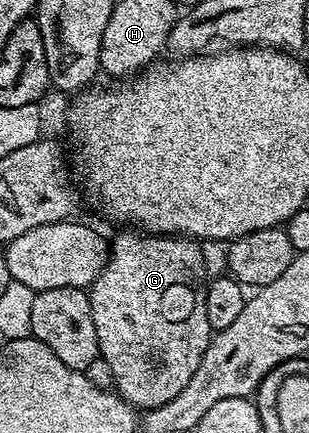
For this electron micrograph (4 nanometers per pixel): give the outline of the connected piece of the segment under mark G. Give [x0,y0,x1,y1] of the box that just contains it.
[88,229,213,411]

